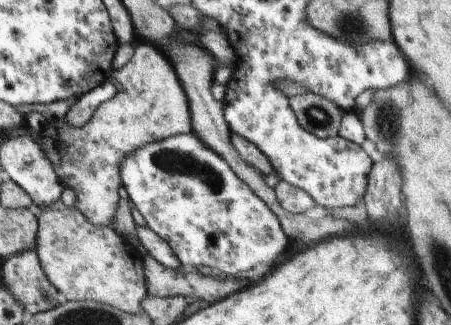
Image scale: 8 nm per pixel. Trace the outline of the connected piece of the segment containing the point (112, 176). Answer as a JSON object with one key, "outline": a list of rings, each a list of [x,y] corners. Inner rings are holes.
{"outline":[[[143,40],[135,42],[133,54],[127,64],[117,68],[117,70],[112,69],[110,78],[119,86],[117,92],[109,100],[98,104],[95,107],[95,112],[92,112],[89,120],[84,125],[73,128],[64,121],[64,118],[54,120],[43,126],[43,130],[39,134],[33,133],[34,139],[47,155],[63,188],[67,187],[75,191],[73,206],[84,218],[92,225],[103,225],[113,229],[119,236],[123,236],[129,242],[129,245],[137,249],[140,254],[147,255],[135,234],[123,233],[114,226],[114,208],[119,198],[117,188],[121,186],[118,168],[120,162],[126,159],[130,152],[135,152],[144,144],[155,143],[158,140],[192,130],[187,97],[179,79],[176,77],[171,62],[168,61],[165,54]]]}

